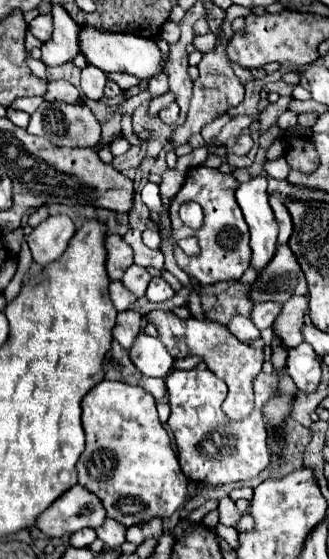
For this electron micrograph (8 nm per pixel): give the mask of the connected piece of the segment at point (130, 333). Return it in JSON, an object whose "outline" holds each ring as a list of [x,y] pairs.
{"outline":[[[122,311],[118,313],[116,319],[116,327],[114,327],[114,339],[124,347],[124,349],[132,349],[134,339],[140,335],[140,319],[142,315],[136,311]]]}

